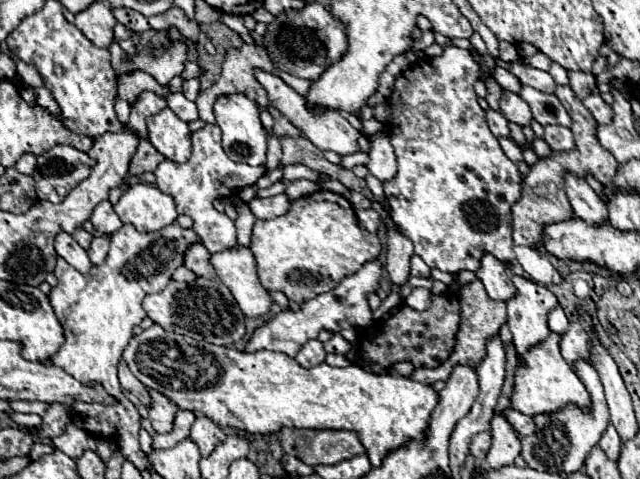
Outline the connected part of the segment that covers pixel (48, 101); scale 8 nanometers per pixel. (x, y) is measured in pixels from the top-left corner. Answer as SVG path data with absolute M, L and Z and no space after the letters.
M44 86L34 89L34 94L36 98L36 103L47 109L51 114L60 119L61 111L56 103L55 99L52 97L51 92Z

